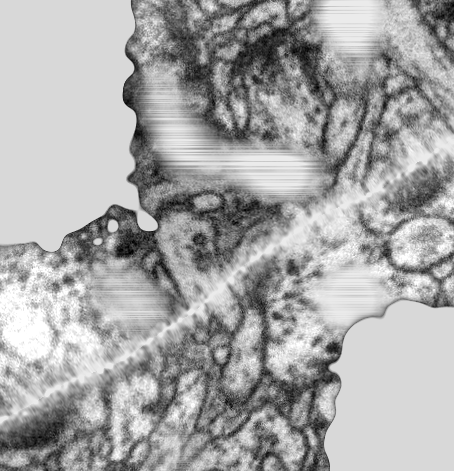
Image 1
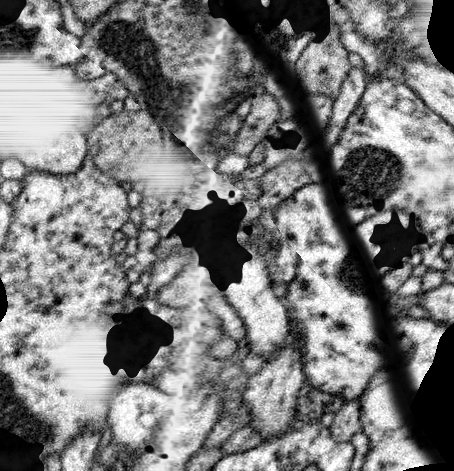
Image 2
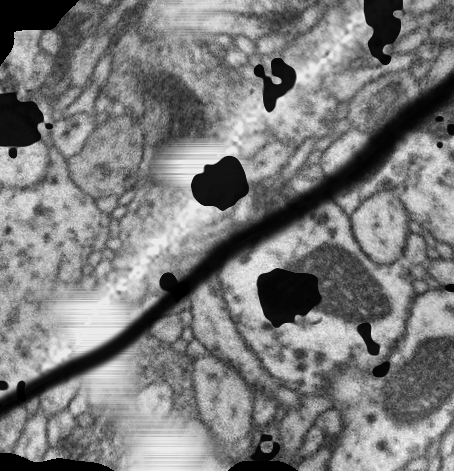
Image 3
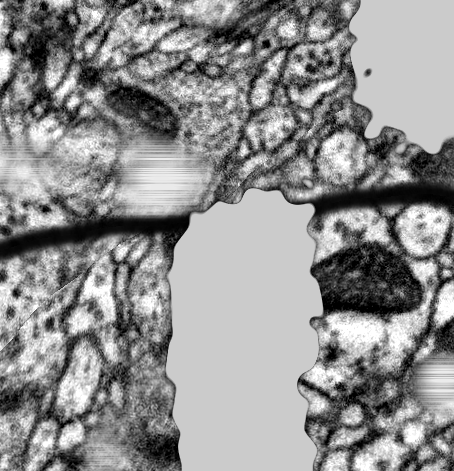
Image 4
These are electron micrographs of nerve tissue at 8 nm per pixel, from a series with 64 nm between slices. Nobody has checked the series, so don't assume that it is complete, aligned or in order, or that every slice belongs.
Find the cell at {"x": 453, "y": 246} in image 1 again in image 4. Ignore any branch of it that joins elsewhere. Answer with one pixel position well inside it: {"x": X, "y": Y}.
{"x": 423, "y": 230}

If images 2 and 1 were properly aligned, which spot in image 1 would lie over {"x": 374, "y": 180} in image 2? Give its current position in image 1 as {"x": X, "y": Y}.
{"x": 408, "y": 187}

